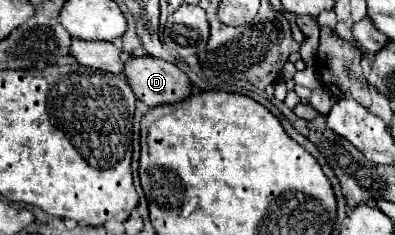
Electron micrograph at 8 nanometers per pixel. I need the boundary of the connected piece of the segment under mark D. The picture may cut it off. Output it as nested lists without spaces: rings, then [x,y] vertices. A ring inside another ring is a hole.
[[[130,56],[122,74],[134,96],[150,108],[190,96],[192,84],[188,76],[176,64],[154,56]]]

